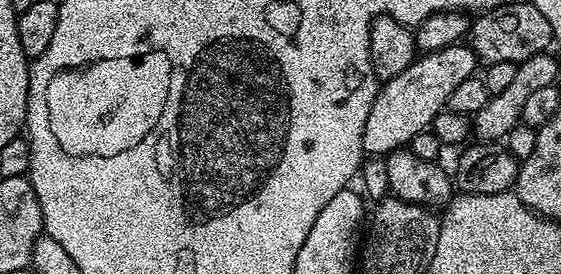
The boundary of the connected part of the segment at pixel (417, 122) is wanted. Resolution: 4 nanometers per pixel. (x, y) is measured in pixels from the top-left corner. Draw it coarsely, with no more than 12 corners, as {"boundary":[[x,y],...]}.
{"boundary":[[470,45],[420,53],[382,83],[364,155],[406,147],[476,77]]}

